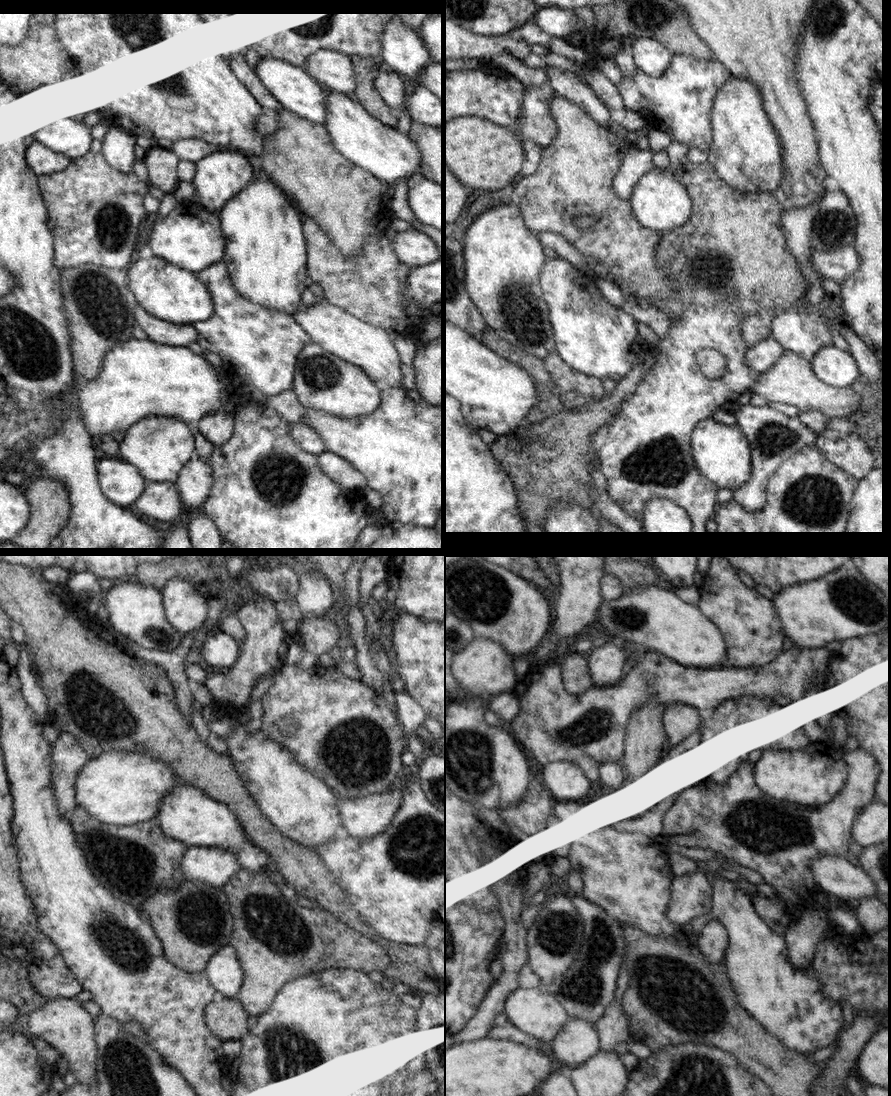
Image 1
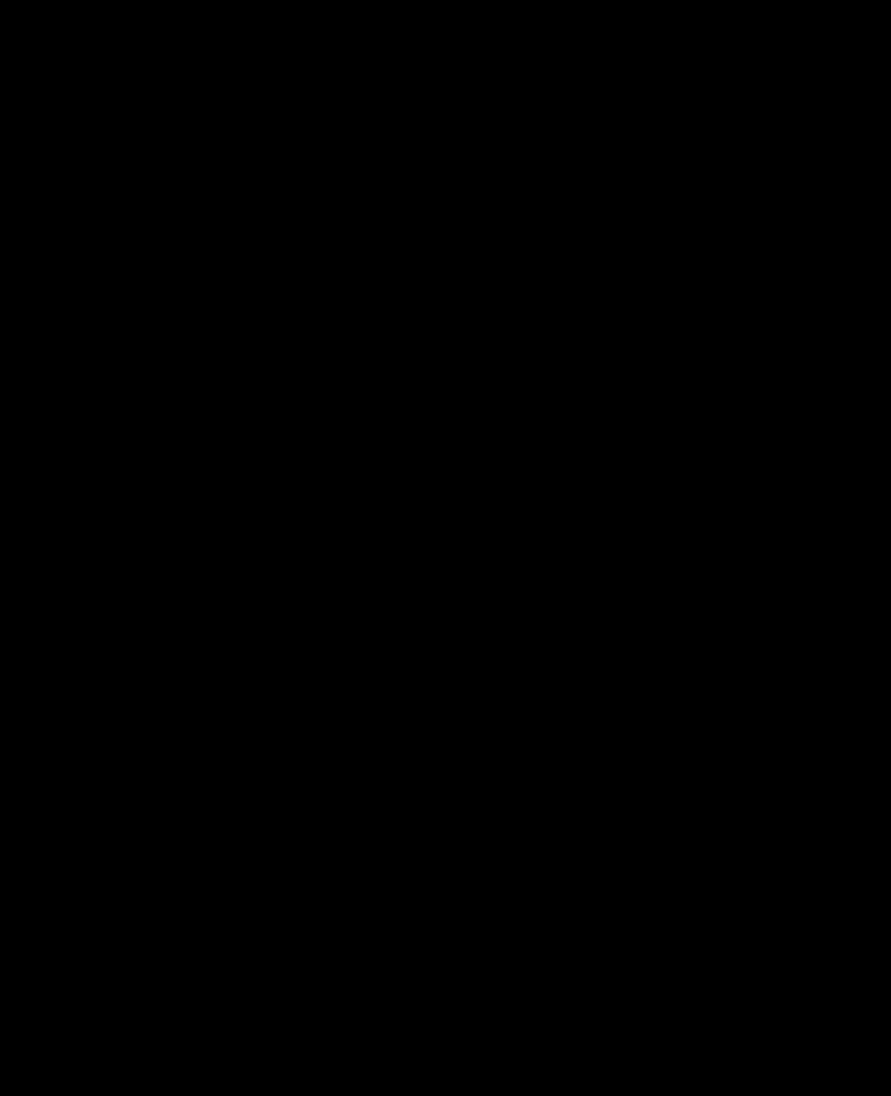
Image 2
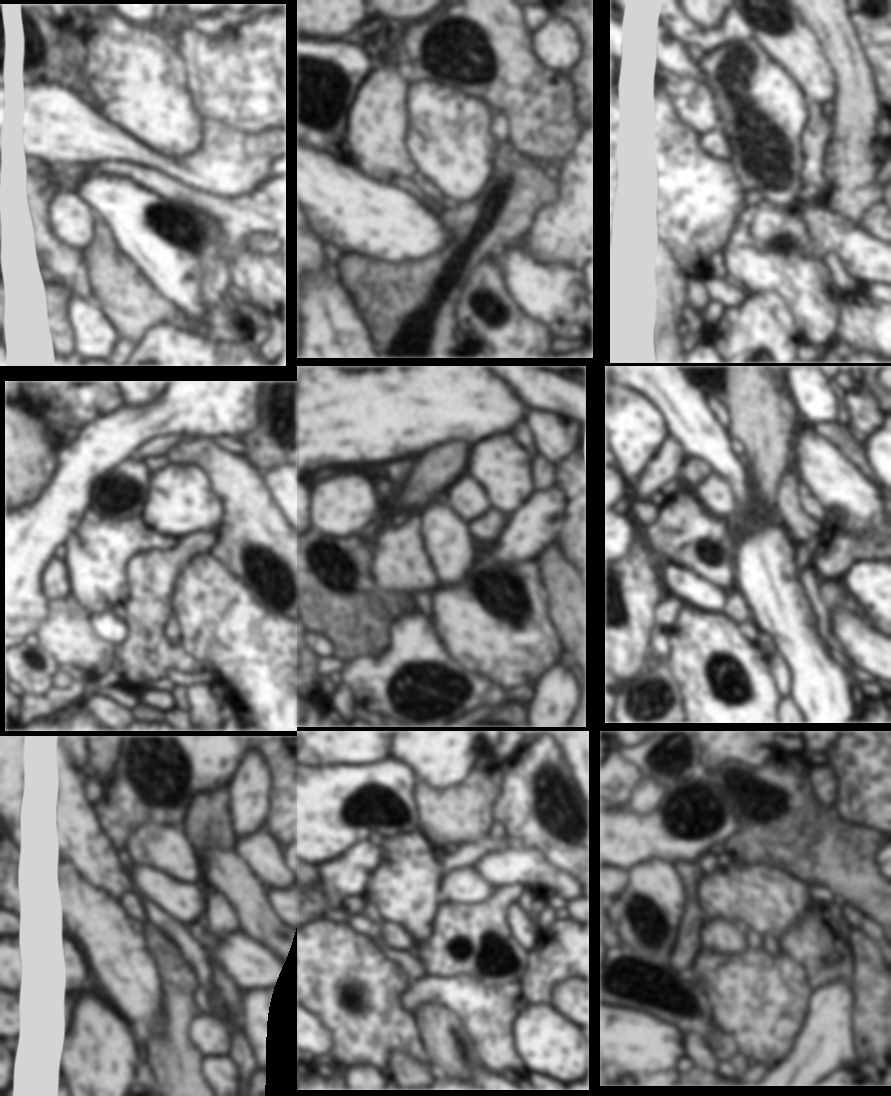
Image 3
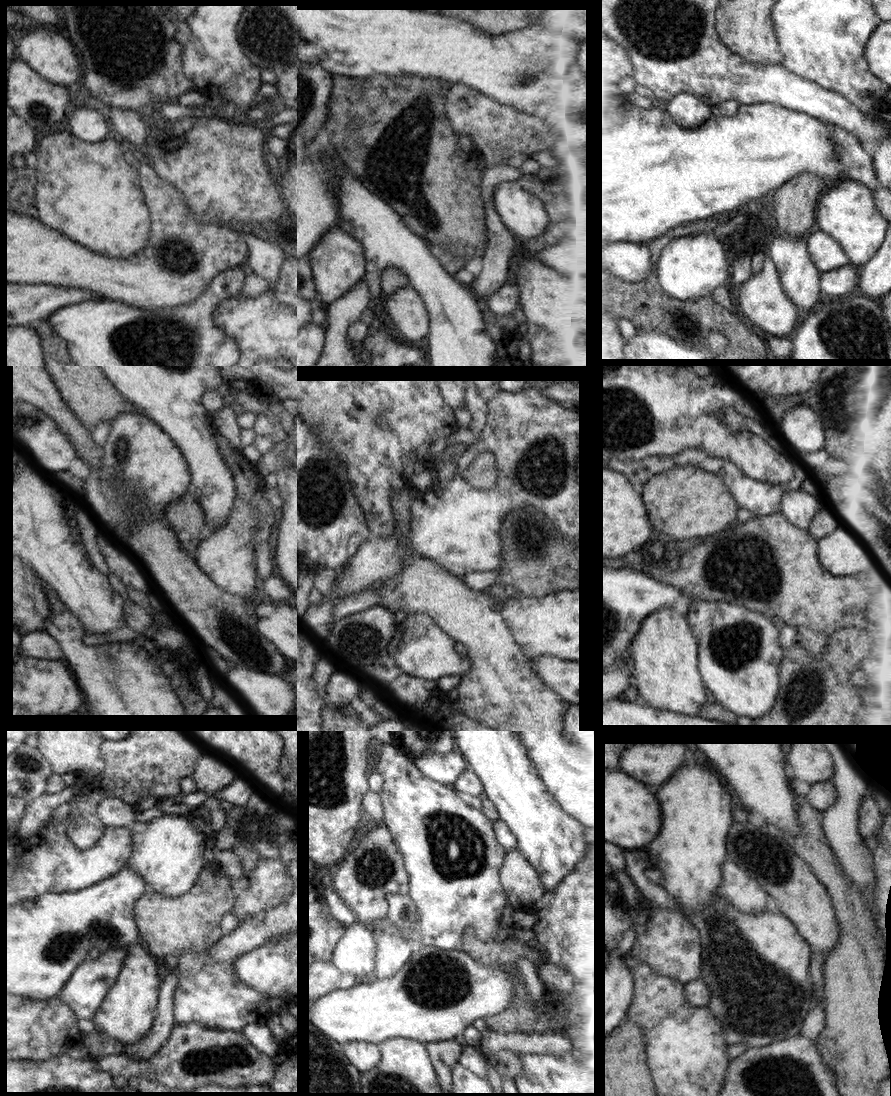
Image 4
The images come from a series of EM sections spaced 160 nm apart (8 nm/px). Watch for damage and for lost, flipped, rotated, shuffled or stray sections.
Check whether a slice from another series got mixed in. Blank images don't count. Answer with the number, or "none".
none

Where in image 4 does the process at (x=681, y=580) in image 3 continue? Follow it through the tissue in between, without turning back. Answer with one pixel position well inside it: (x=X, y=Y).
(x=444, y=769)

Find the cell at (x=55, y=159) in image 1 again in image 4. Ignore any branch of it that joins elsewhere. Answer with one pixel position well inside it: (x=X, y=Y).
(x=208, y=993)

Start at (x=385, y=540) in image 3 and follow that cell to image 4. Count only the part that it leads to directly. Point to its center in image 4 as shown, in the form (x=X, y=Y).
(x=762, y=299)

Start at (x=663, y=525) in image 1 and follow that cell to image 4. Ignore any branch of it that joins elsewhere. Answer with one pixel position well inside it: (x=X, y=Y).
(x=520, y=210)

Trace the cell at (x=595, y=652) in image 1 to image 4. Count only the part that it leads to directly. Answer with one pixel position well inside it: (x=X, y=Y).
(x=406, y=309)

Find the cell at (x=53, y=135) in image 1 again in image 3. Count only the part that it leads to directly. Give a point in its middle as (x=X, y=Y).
(x=507, y=867)

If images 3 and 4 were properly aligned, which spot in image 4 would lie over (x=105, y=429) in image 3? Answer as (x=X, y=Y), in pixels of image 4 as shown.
(x=341, y=575)

